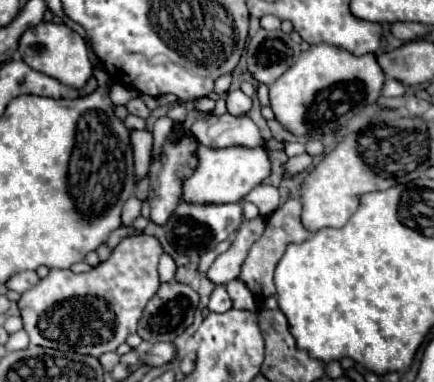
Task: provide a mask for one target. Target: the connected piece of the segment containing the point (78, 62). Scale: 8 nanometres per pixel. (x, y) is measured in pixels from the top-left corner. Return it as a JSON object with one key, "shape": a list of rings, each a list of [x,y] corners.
{"shape":[[[40,23],[34,29],[28,29],[20,39],[18,53],[32,69],[36,69],[48,77],[54,77],[60,83],[74,87],[74,89],[82,89],[86,85],[86,81],[92,77],[92,63],[88,59],[84,39],[68,25]]]}

